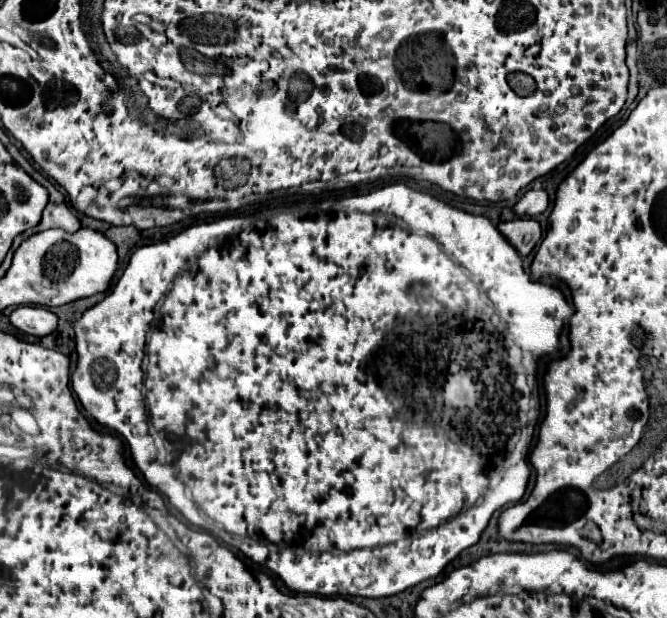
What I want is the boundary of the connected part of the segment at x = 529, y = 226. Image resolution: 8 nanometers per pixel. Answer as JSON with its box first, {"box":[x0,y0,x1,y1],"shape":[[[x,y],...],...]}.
{"box":[498,219,542,257],"shape":[[[534,219],[506,221],[506,223],[500,223],[498,229],[500,233],[504,233],[504,237],[508,237],[508,241],[512,241],[512,245],[516,245],[522,257],[526,257],[536,247],[536,243],[542,239],[542,229],[538,221]]]}

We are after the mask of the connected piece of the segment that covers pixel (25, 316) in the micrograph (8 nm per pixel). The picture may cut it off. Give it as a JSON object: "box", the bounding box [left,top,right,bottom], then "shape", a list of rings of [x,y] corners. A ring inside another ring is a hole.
{"box":[10,307,58,337],"shape":[[[18,307],[10,315],[10,323],[28,335],[44,337],[56,329],[58,317],[44,307]]]}

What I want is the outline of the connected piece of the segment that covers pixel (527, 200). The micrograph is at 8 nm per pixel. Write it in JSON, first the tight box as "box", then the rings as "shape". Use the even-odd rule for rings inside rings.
{"box":[516,189,548,217],"shape":[[[544,189],[540,191],[528,191],[518,203],[516,203],[516,213],[520,217],[534,217],[540,215],[548,209],[548,193]]]}

